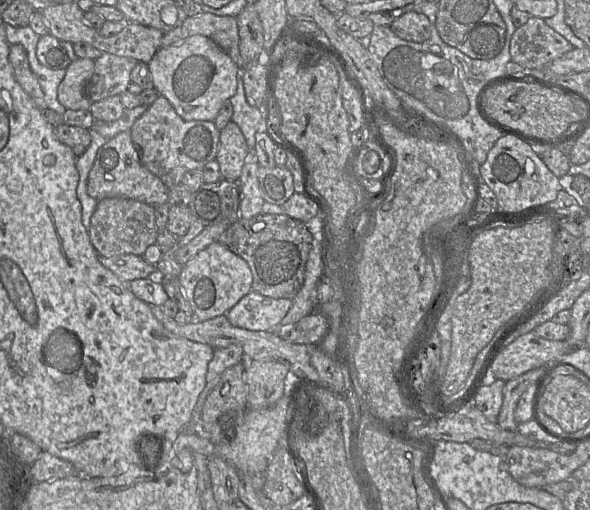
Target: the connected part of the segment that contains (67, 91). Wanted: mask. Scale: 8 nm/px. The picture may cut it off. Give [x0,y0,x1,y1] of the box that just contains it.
[58,58,94,109]

